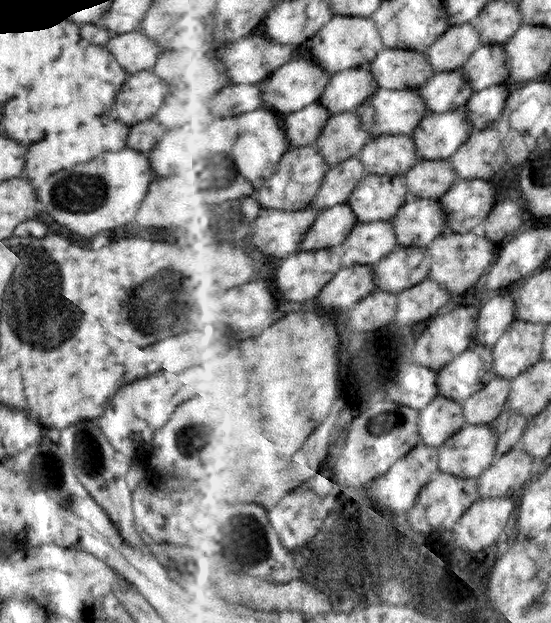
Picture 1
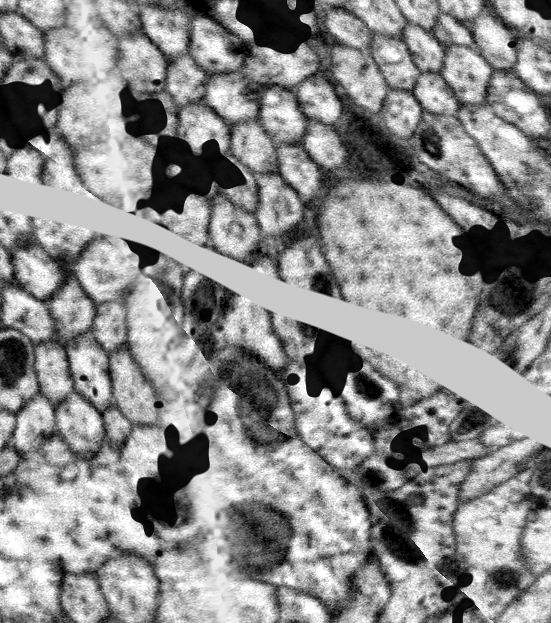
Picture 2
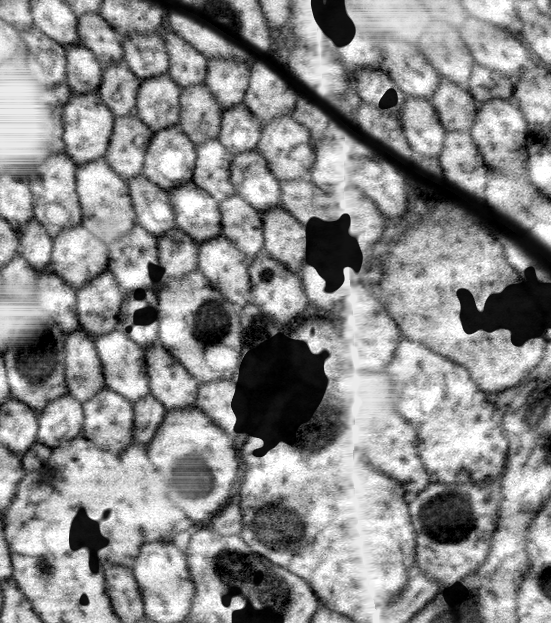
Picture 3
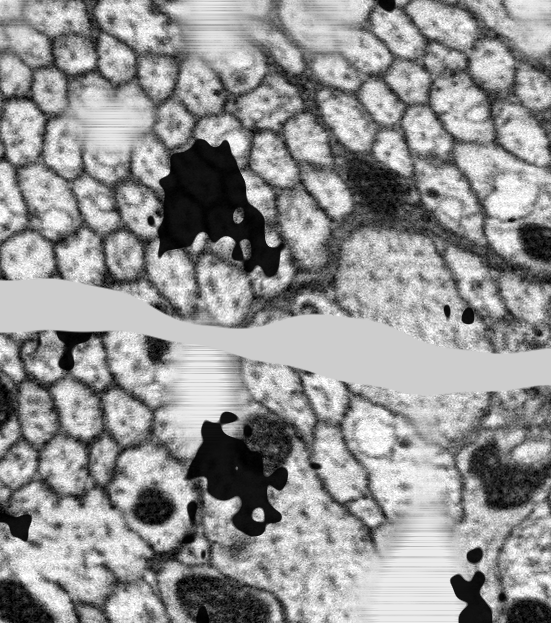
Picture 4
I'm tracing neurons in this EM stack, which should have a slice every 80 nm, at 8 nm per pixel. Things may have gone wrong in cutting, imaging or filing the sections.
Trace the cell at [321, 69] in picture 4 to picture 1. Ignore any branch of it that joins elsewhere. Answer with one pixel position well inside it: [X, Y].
[494, 316]

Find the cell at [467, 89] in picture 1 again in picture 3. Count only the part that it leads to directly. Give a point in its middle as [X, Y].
[162, 89]

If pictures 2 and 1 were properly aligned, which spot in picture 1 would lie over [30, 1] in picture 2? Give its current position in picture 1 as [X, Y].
[492, 12]

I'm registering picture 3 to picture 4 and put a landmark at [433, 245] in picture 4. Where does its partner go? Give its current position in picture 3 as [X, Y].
[495, 249]

